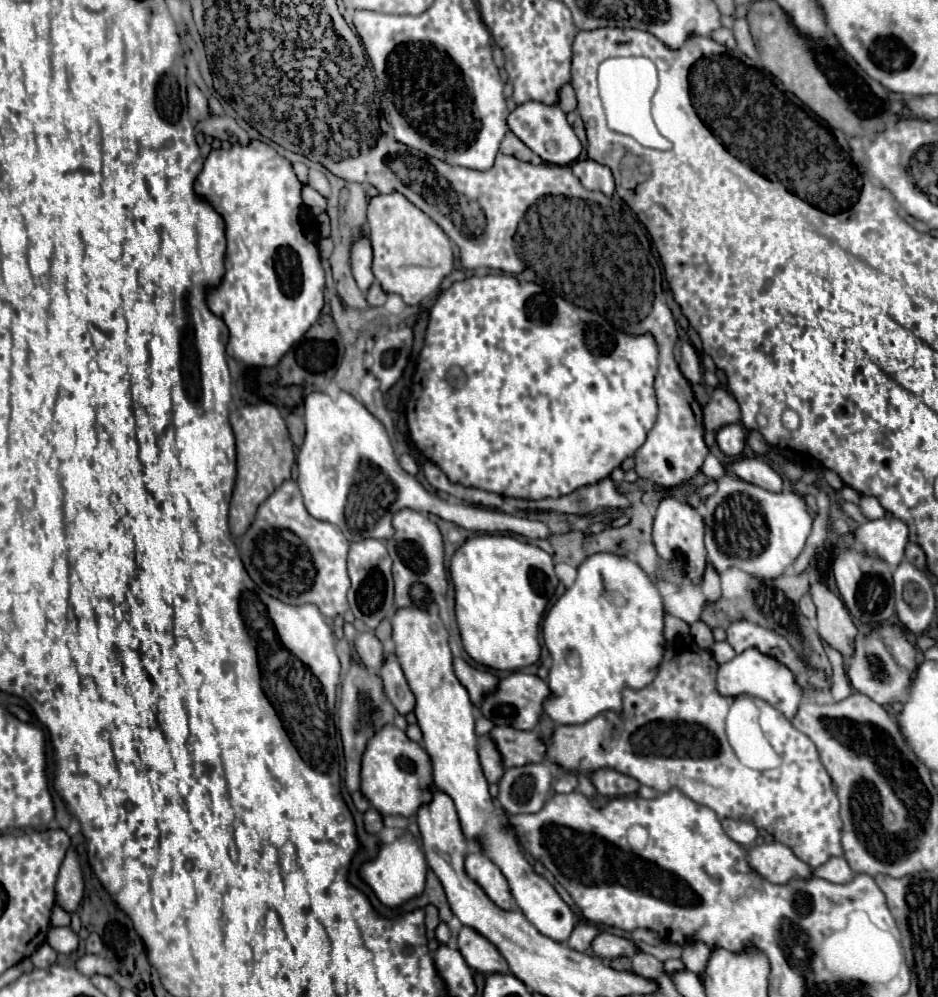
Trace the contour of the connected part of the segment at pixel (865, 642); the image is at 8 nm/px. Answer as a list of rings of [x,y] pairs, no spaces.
[[[880,624],[868,636],[858,634],[854,640],[854,656],[844,660],[846,676],[850,686],[882,706],[892,706],[896,702],[904,704],[910,696],[910,680],[918,668],[916,646],[908,640],[908,632],[900,624]]]

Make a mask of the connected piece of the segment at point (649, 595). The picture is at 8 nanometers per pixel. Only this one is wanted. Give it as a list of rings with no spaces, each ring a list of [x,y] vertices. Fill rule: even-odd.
[[[594,554],[588,556],[580,566],[578,566],[578,578],[576,582],[560,596],[560,600],[548,610],[544,626],[542,626],[542,634],[544,634],[544,644],[552,654],[552,668],[548,674],[548,688],[550,688],[550,696],[544,702],[544,712],[556,722],[556,724],[584,724],[588,720],[592,720],[594,716],[602,714],[602,712],[614,712],[614,714],[622,714],[622,700],[620,700],[620,692],[624,688],[632,688],[632,690],[640,690],[646,684],[650,684],[662,664],[664,658],[664,606],[662,606],[662,598],[656,590],[656,586],[650,582],[650,578],[646,576],[646,572],[632,560],[624,558],[624,556],[616,556],[616,554]]]

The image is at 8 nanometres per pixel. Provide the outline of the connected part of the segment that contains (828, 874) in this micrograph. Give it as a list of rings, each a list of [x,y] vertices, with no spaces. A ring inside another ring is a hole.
[[[830,858],[826,864],[822,864],[820,868],[816,868],[814,874],[818,878],[824,878],[824,880],[834,882],[834,884],[846,884],[846,882],[850,882],[854,878],[854,872],[846,864],[844,858]]]

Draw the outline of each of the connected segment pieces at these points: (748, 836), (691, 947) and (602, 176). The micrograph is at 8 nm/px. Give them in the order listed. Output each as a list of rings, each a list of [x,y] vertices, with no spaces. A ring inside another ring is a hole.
[[[722,820],[722,828],[726,830],[726,834],[734,842],[738,842],[742,846],[752,846],[756,836],[758,836],[756,826],[748,820]]]
[[[692,942],[692,944],[686,944],[684,946],[684,952],[682,952],[682,962],[686,964],[686,968],[690,972],[694,972],[700,980],[704,978],[704,972],[706,972],[706,964],[708,964],[708,958],[710,958],[710,948],[704,944],[704,942]]]
[[[578,160],[572,164],[572,172],[578,176],[578,180],[586,188],[600,190],[606,196],[614,194],[614,180],[612,180],[612,172],[608,166],[598,164],[594,160]]]

